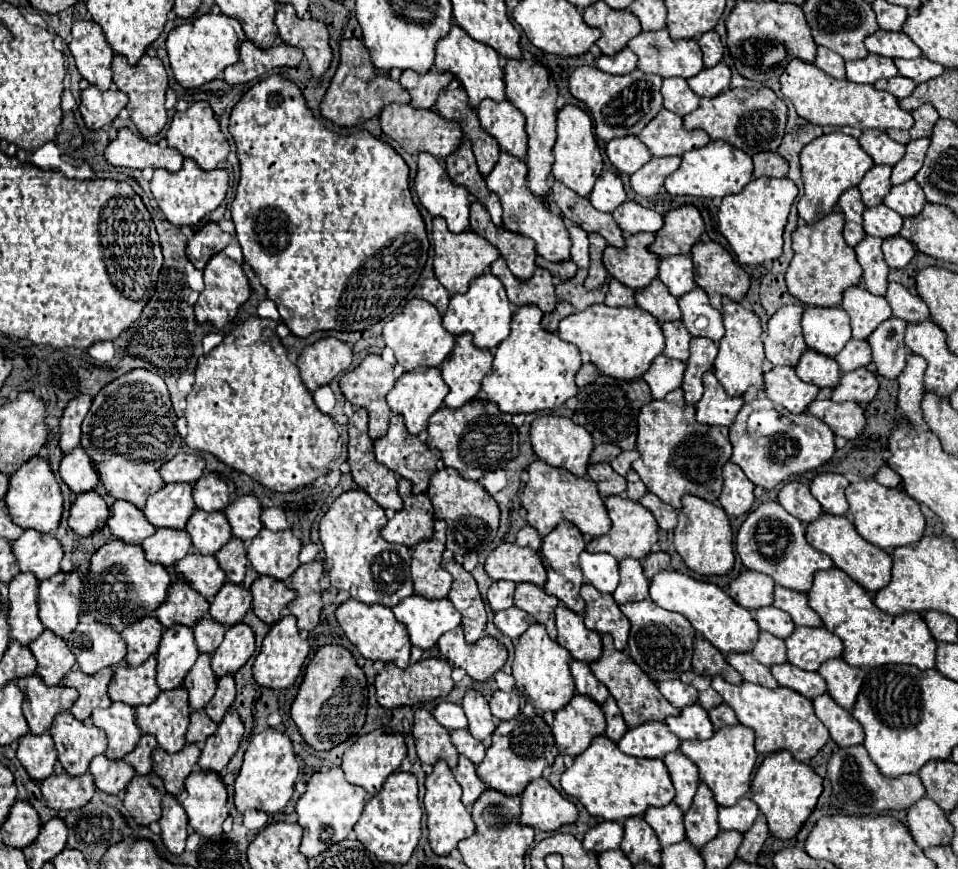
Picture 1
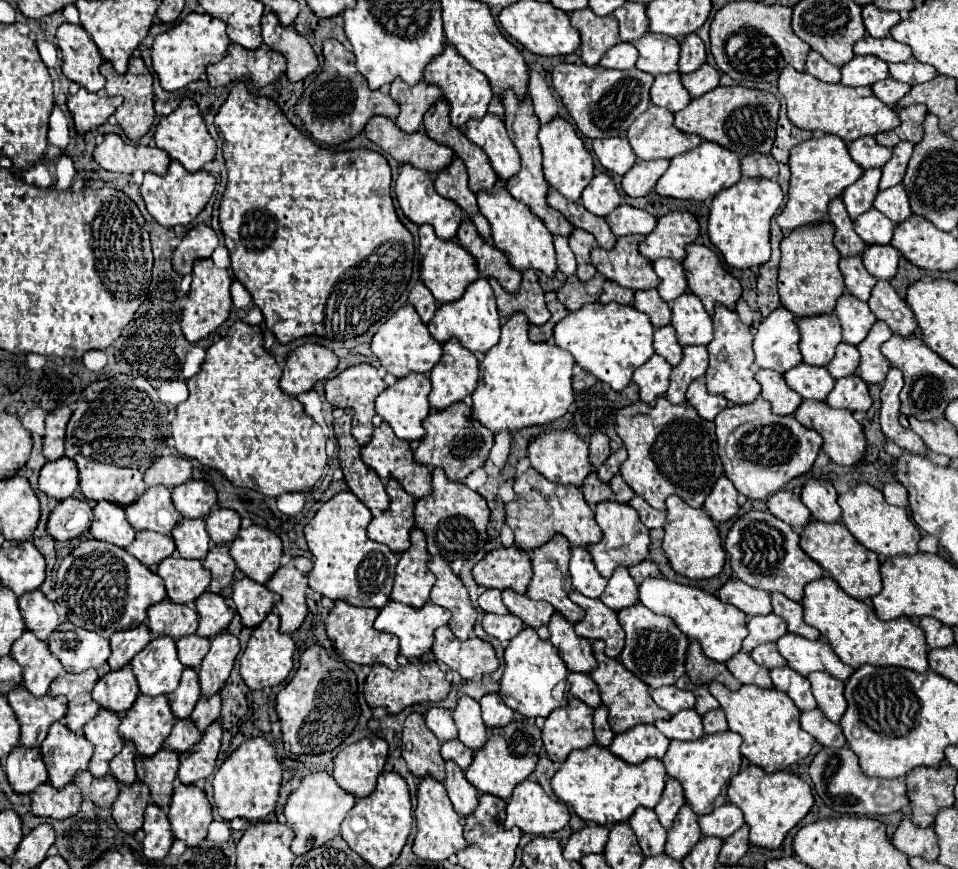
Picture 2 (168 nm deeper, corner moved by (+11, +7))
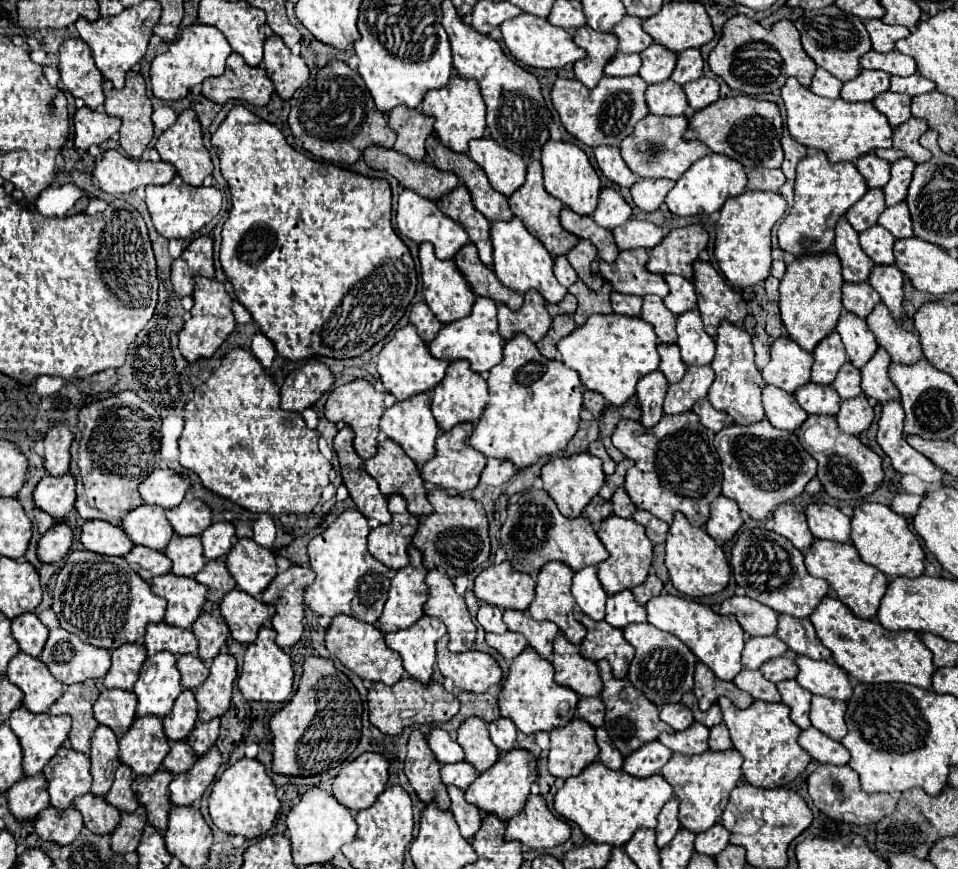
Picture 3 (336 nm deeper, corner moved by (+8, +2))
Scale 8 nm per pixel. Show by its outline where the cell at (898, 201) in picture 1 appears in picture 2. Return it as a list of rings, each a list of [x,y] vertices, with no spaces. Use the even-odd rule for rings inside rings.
[[[897,184],[893,188],[881,190],[873,202],[873,208],[883,212],[893,224],[899,224],[911,216],[911,206],[909,206],[909,196],[903,188],[903,184]]]

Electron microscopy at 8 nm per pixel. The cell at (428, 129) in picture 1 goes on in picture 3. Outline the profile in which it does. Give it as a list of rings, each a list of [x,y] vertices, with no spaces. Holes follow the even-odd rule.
[[[370,147],[364,151],[364,161],[370,169],[386,171],[396,177],[404,189],[412,189],[430,201],[438,201],[444,193],[450,193],[460,185],[460,179],[454,173],[444,173],[426,161],[408,161],[408,157],[396,153],[394,149]]]

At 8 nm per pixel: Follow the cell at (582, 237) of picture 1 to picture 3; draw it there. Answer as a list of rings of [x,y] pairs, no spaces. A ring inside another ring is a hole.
[[[562,255],[562,257],[556,257],[556,263],[554,263],[554,275],[556,275],[558,283],[564,285],[564,287],[570,287],[570,285],[574,285],[574,283],[578,281],[576,271],[572,269],[572,265],[568,263],[568,259],[566,259],[564,255]]]

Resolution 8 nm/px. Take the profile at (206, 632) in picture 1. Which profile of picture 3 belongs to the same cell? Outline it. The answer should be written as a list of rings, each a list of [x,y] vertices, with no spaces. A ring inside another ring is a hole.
[[[180,655],[176,667],[180,671],[182,689],[194,691],[208,679],[208,667],[196,655]]]

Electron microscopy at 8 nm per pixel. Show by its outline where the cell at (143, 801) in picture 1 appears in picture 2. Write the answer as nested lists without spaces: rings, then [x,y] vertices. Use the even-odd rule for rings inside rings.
[[[143,782],[121,786],[117,800],[113,802],[113,820],[123,832],[137,832],[143,826],[145,806],[151,802],[151,792]]]

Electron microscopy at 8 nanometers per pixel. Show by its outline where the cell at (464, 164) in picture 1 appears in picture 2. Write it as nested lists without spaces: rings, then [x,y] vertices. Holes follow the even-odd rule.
[[[453,158],[449,168],[443,168],[441,172],[437,172],[435,176],[435,190],[445,196],[451,198],[453,202],[457,202],[463,212],[475,222],[477,232],[485,238],[489,238],[489,222],[485,220],[485,216],[481,216],[479,208],[477,208],[477,200],[475,194],[469,190],[467,186],[467,172],[465,172],[465,164],[461,164],[461,158]]]

